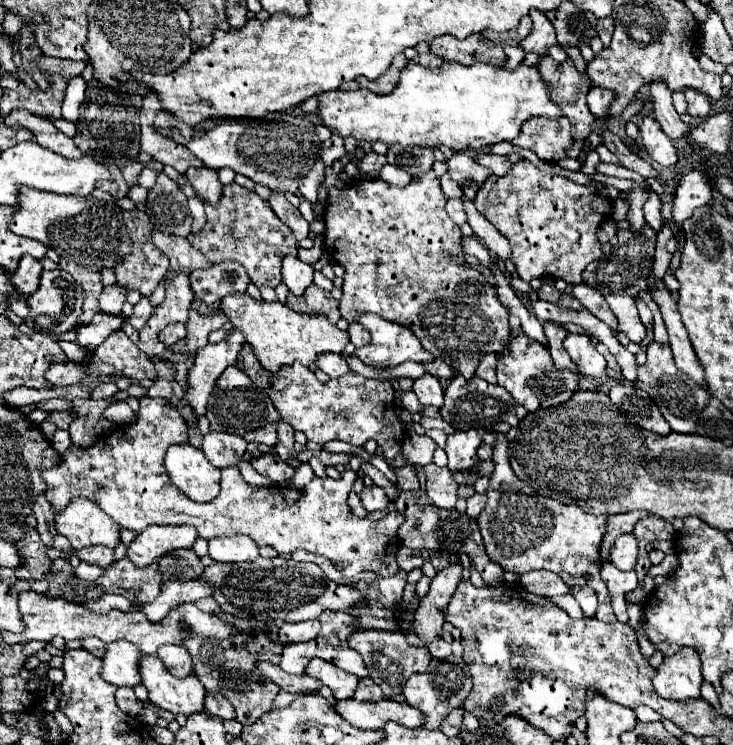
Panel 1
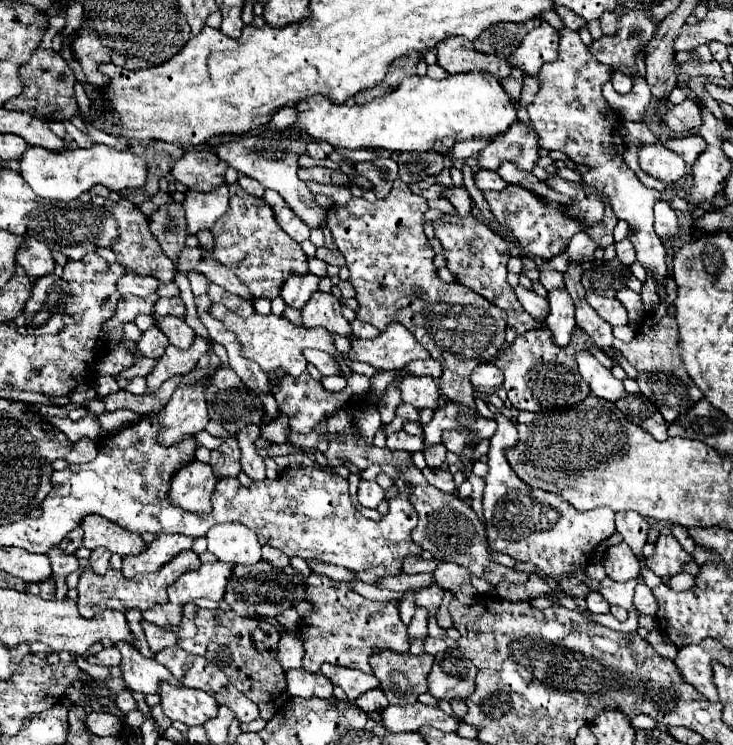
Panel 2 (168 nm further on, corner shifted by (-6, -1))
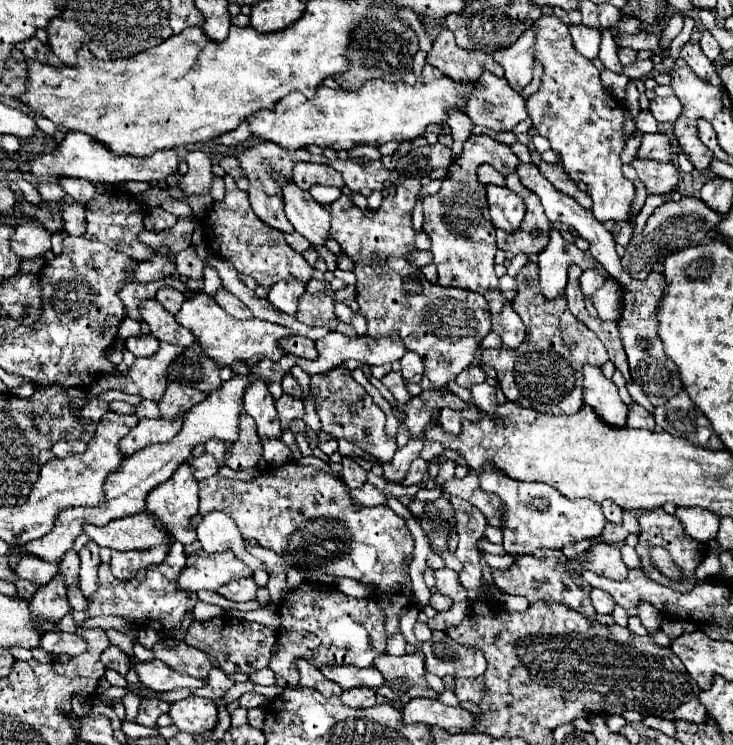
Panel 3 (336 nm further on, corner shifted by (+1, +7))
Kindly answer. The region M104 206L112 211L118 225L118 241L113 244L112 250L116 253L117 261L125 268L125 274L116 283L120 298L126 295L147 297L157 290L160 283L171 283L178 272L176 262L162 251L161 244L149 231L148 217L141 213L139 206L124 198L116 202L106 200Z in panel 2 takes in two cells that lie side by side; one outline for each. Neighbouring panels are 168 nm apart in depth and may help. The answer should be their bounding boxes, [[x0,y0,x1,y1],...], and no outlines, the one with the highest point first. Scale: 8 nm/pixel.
[[106,198,178,283],[116,272,160,298]]

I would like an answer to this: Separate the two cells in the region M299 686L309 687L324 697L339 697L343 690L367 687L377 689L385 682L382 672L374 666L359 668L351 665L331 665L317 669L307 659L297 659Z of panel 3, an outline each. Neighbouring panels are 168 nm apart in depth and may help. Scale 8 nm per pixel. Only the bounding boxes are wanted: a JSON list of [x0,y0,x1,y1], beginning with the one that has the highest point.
[[296,659,343,697],[321,665,385,690]]

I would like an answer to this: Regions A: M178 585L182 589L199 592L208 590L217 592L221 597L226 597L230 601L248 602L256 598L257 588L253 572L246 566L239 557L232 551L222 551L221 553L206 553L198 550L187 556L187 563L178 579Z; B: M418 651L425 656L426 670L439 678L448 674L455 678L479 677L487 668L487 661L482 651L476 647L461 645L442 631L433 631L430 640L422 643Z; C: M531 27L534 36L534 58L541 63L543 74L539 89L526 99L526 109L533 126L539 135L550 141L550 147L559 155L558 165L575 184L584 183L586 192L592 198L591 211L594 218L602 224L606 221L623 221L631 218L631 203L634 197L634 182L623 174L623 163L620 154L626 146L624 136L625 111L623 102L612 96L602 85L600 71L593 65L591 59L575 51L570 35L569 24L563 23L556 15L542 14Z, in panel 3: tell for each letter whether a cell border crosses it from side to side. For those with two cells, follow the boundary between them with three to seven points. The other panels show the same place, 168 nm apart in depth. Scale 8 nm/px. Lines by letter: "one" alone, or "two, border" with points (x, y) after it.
A: two, border (252, 577), (231, 578), (217, 592)
B: one
C: one

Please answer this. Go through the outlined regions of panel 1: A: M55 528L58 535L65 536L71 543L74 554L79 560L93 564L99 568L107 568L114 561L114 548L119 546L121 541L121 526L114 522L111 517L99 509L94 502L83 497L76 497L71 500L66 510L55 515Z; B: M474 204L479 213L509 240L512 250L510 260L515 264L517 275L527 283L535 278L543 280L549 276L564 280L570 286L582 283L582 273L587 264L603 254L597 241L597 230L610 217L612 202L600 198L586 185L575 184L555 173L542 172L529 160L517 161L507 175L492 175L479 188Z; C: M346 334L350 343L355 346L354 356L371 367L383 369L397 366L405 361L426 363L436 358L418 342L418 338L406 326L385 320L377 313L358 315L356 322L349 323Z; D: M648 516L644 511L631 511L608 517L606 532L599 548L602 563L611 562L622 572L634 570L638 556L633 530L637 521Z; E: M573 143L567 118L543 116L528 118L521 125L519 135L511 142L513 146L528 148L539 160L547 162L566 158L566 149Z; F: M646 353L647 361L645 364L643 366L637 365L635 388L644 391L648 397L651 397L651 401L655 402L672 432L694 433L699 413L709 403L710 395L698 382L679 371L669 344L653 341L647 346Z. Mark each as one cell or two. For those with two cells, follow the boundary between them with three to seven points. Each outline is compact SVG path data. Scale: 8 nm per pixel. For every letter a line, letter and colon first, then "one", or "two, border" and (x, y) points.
A: two, border (113, 549), (106, 545), (97, 544), (74, 551)
B: one
C: two, border (356, 320), (368, 330), (370, 339), (366, 344), (355, 348)
D: two, border (631, 533), (622, 533), (614, 540), (609, 549), (609, 561)
E: one
F: one

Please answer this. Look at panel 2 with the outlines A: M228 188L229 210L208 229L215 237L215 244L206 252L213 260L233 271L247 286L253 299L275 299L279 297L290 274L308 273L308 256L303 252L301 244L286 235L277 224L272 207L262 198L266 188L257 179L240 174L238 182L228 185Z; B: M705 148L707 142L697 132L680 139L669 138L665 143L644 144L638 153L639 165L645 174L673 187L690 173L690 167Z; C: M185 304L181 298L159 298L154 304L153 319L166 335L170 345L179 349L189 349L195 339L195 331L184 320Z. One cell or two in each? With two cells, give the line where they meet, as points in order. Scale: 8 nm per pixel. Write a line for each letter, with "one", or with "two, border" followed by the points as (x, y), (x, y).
A: two, border (238, 182), (244, 190), (261, 198)
B: two, border (663, 144), (674, 150), (689, 168)
C: two, border (183, 319), (173, 315), (166, 315), (156, 320)

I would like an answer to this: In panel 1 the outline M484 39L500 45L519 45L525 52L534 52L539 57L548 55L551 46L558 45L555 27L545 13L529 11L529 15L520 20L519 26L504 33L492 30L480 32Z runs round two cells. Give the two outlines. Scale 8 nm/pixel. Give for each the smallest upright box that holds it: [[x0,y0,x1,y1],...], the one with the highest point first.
[[519,10,558,57],[480,16,533,45]]

